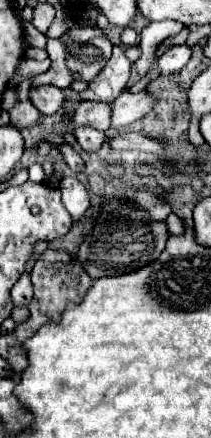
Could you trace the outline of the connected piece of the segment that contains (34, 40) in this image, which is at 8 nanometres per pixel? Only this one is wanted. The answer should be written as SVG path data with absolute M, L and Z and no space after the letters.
M21 18L21 26L23 26L25 40L27 40L31 46L35 46L35 48L43 48L43 50L45 50L47 38L45 38L41 32L37 32L37 30L33 28L33 24L29 24L29 22L27 22L27 20L23 20L23 18Z

